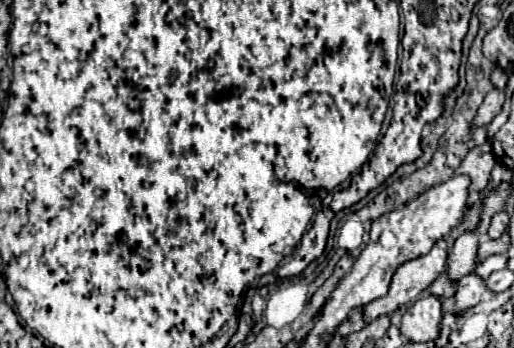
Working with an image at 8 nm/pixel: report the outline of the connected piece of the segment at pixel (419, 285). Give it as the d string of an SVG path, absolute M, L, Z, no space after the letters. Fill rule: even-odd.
M435 245L427 255L403 263L393 275L389 293L381 299L375 299L363 309L365 321L377 319L379 315L389 315L397 307L415 301L443 273L445 265L447 265L447 249L441 245Z

